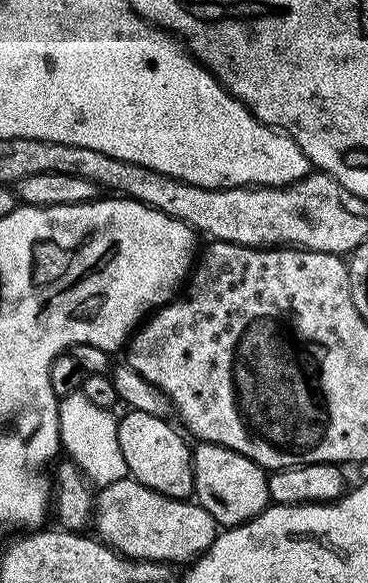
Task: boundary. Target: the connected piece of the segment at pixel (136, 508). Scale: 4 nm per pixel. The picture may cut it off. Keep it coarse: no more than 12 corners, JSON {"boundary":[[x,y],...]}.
{"boundary":[[129,475],[101,486],[93,536],[185,566],[220,526],[197,500]]}

